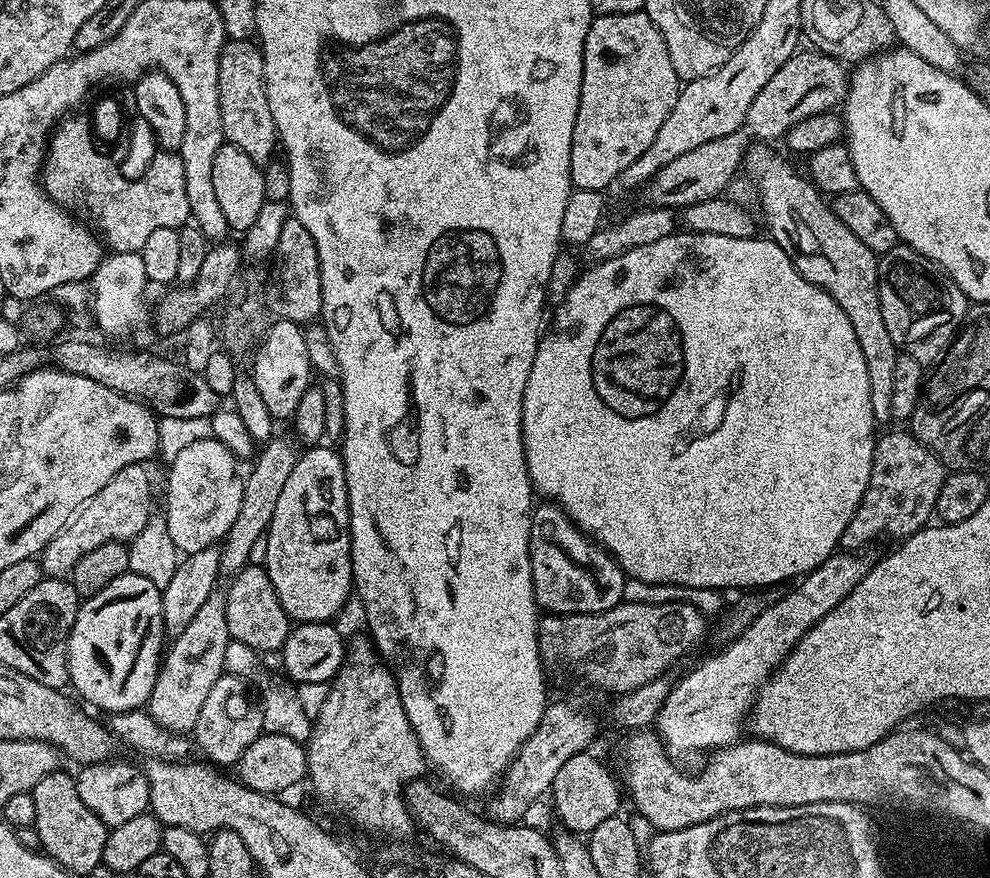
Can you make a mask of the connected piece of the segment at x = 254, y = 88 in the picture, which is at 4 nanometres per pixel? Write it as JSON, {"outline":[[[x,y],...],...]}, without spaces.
{"outline":[[[228,40],[220,55],[218,94],[225,141],[246,154],[255,164],[266,165],[277,155],[278,133],[264,85],[264,55],[252,40]]]}

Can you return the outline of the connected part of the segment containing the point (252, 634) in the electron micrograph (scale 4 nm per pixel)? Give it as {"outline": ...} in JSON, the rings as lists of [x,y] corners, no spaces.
{"outline":[[[249,566],[231,577],[229,584],[232,584],[226,588],[226,626],[229,637],[250,646],[257,654],[279,653],[290,631],[290,617],[278,602],[278,594],[274,594],[268,571],[262,566]]]}

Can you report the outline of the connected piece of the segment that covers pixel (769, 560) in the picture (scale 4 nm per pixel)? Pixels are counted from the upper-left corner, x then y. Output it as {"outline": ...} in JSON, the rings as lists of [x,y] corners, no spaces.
{"outline":[[[676,230],[672,235],[654,241],[649,245],[638,246],[620,256],[612,257],[600,263],[593,263],[579,273],[573,286],[561,304],[555,305],[556,317],[552,320],[552,329],[545,331],[540,337],[540,345],[534,354],[534,366],[530,366],[530,378],[526,378],[526,390],[522,398],[522,434],[524,435],[524,453],[526,466],[532,479],[532,487],[549,501],[563,508],[581,532],[592,537],[600,547],[620,563],[625,577],[641,580],[647,584],[677,584],[687,588],[744,588],[740,590],[764,590],[771,584],[780,584],[783,580],[795,581],[826,562],[832,553],[840,548],[842,530],[850,526],[850,518],[858,510],[862,498],[866,494],[866,486],[870,482],[872,455],[878,439],[878,422],[874,418],[874,410],[870,407],[870,377],[866,375],[866,358],[862,358],[862,346],[858,346],[858,338],[854,334],[854,326],[850,326],[850,318],[842,314],[842,306],[830,298],[818,286],[806,282],[794,262],[771,238],[722,238],[722,234],[698,234],[687,230]]]}

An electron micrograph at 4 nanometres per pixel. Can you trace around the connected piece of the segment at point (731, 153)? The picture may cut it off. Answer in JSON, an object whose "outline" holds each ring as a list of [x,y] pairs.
{"outline":[[[797,51],[788,59],[786,66],[782,66],[782,70],[778,70],[778,74],[762,86],[762,90],[758,90],[758,98],[754,98],[754,102],[750,102],[750,110],[746,110],[744,125],[734,130],[734,134],[694,146],[694,150],[674,158],[674,162],[666,162],[666,166],[662,166],[662,170],[658,170],[658,174],[654,174],[646,185],[647,203],[657,208],[683,210],[687,204],[715,200],[735,178],[736,171],[741,171],[744,155],[754,142],[779,141],[791,128],[798,126],[798,122],[843,105],[850,79],[849,73],[844,73],[845,65],[825,52],[811,51]]]}

